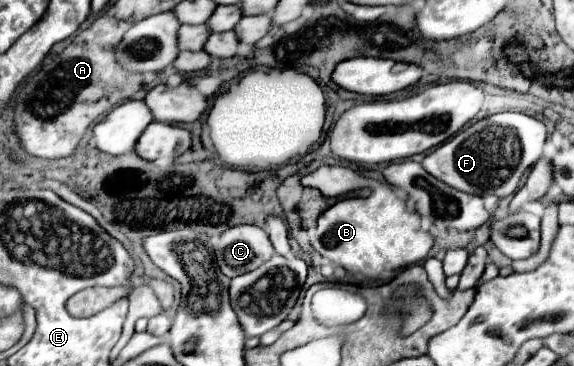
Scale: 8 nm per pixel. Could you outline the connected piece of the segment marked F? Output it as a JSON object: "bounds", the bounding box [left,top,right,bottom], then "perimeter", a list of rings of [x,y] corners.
{"bounds":[422,112,546,198],"perimeter":[[[498,112],[474,122],[440,144],[422,160],[422,166],[434,178],[462,192],[478,196],[496,194],[502,198],[516,192],[520,176],[542,156],[544,140],[546,126],[542,120],[524,112]]]}

